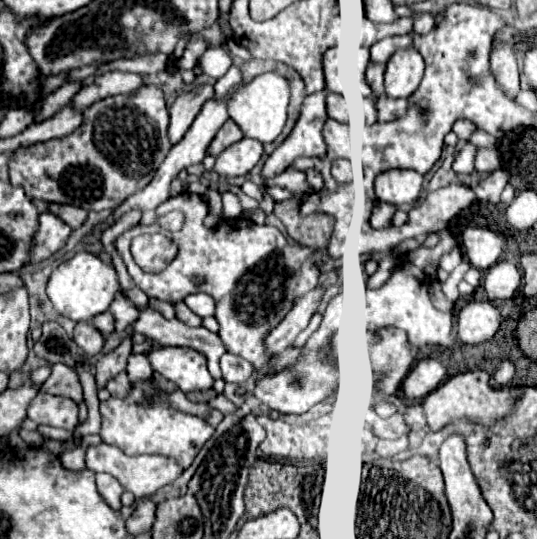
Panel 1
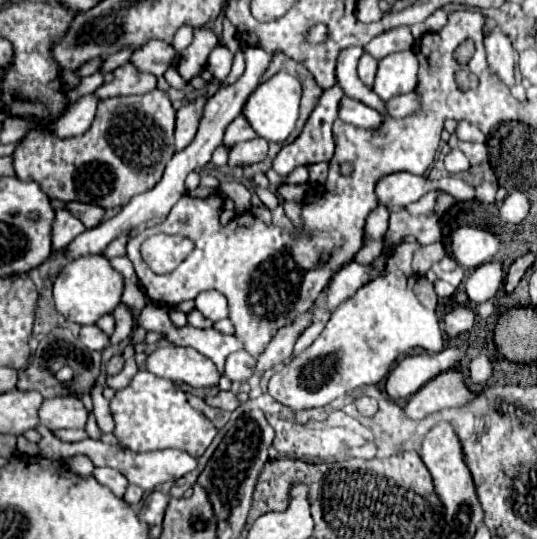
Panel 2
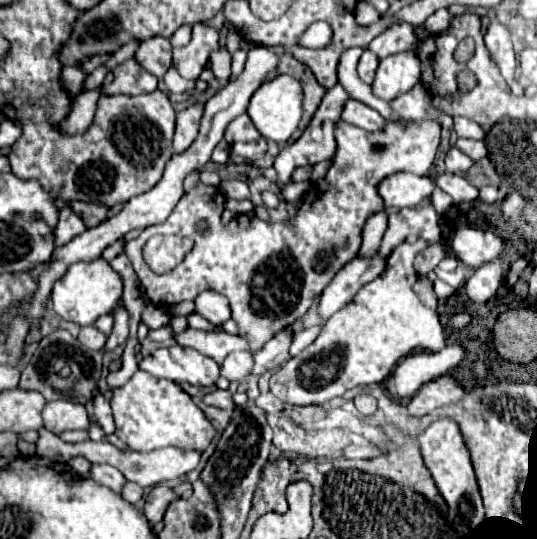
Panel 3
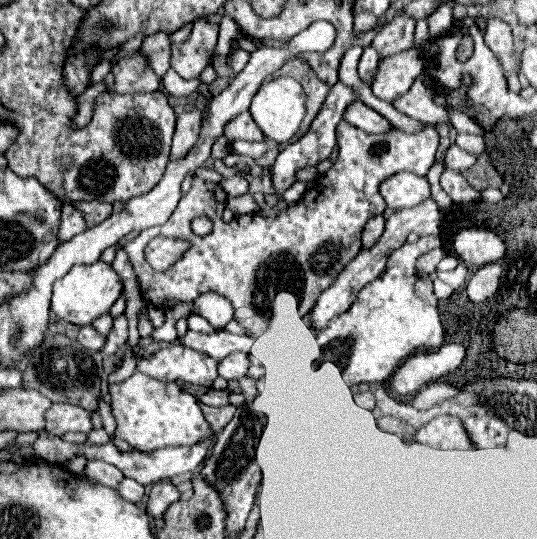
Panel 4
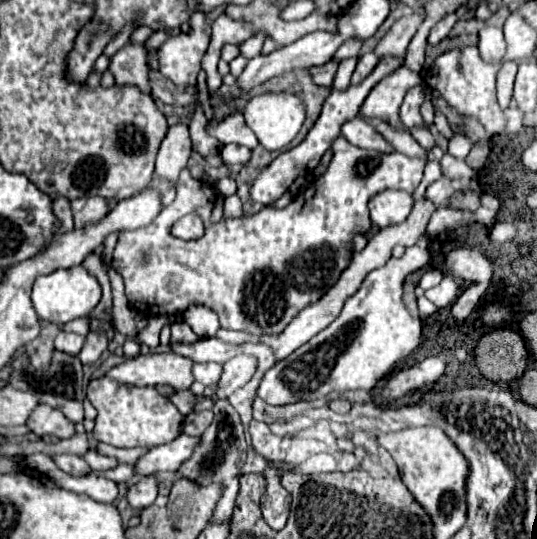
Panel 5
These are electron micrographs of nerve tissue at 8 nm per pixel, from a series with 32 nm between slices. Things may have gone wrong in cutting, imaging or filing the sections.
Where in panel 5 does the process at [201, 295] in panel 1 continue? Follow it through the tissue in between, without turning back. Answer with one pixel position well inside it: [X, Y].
[206, 325]

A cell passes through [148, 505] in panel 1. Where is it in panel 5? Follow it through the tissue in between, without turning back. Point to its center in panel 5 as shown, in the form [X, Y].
[143, 494]

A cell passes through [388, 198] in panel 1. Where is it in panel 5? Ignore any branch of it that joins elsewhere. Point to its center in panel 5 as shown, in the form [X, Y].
[392, 207]

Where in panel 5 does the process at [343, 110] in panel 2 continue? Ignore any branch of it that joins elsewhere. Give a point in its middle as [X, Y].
[366, 137]

